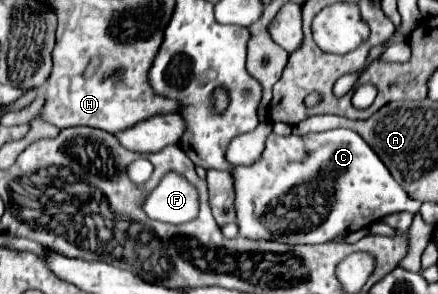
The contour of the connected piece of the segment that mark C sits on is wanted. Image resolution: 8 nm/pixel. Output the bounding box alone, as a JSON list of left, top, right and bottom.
[235,128,421,244]

